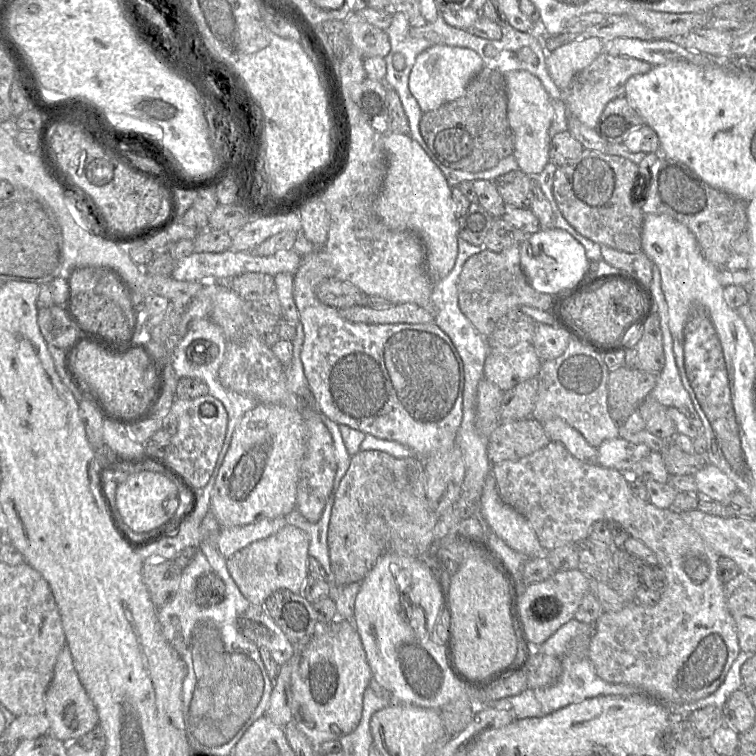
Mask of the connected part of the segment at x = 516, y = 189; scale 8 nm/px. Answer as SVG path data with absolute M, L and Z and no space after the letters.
M520 169L499 176L494 182L506 206L530 209L535 180Z

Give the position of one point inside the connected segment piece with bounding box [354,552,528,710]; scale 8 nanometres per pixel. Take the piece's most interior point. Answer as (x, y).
(397, 610)

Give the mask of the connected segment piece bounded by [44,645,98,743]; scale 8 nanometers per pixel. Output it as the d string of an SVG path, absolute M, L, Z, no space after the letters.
M64 645L58 654L53 677L44 695L45 715L49 721L49 734L70 743L78 741L98 724L96 709L81 685L73 666L69 648Z

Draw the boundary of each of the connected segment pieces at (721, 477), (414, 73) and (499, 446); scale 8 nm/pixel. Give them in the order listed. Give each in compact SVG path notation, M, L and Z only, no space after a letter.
M707 463L694 474L698 495L716 502L724 502L737 491L735 483L718 467Z
M433 45L417 56L409 77L409 90L426 113L460 98L470 86L473 74L483 68L482 58L469 48Z
M532 416L500 422L488 441L488 457L492 464L518 460L544 448L551 442L542 423Z

